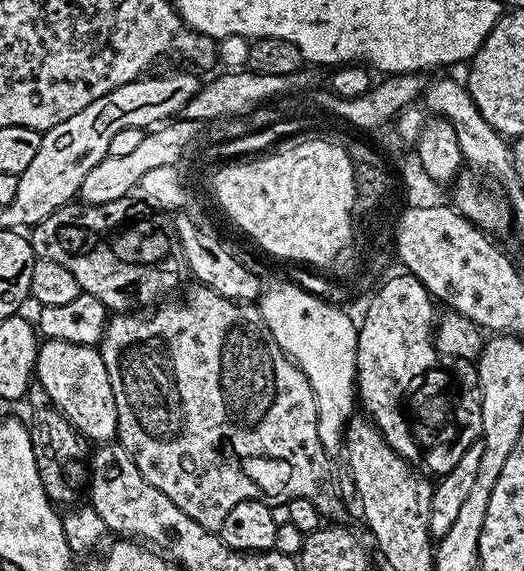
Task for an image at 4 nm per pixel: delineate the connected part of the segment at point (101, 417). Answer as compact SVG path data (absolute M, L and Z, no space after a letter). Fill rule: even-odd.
M44 338L39 345L39 356L35 362L34 378L49 393L51 402L60 413L72 424L80 436L88 435L95 441L111 441L117 435L117 405L113 401L113 389L105 361L94 346L70 343L67 340Z

